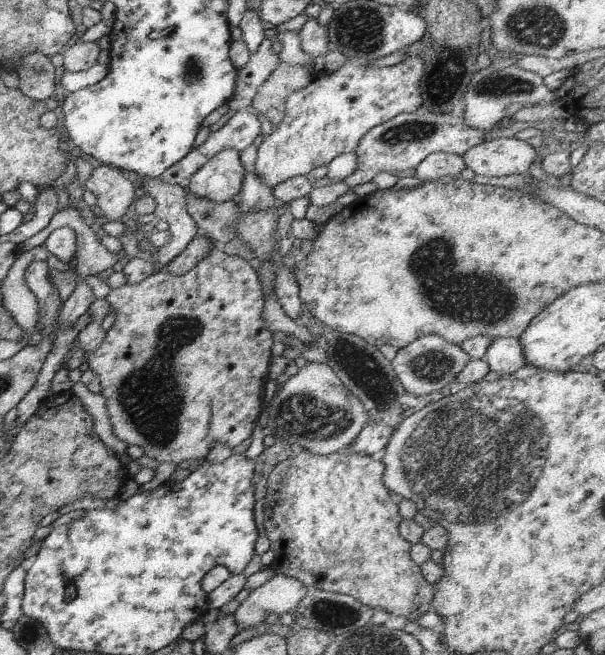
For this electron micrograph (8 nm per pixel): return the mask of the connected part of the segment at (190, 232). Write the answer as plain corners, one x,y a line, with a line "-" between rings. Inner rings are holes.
130,175
134,183
136,183
139,190
142,190
142,194
151,196
155,200
155,217
154,221
160,221
167,223
170,226
170,238
168,242
159,247
154,254
148,254
146,257
150,261
151,266
153,266
153,272
159,273
165,269
165,266
175,257
189,242
199,234
196,229
191,216
186,212
186,202
185,202
185,192
179,186
174,186
171,184
166,184
161,182
159,178
148,178
148,177
136,177
-
172,228
172,229
171,229

